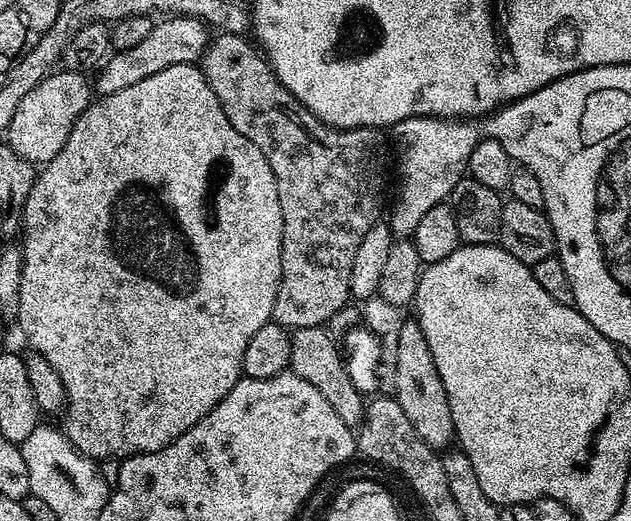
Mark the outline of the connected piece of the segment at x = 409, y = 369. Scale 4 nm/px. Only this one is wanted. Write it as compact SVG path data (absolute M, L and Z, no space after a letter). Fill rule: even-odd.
M404 319L397 336L397 362L394 364L393 373L393 395L401 410L405 410L413 430L417 430L417 438L421 438L421 442L425 442L430 448L450 449L455 440L453 414L449 410L445 382L441 382L441 374L437 374L437 362L433 362L433 353L429 350L429 342L425 342L425 334L418 319Z

